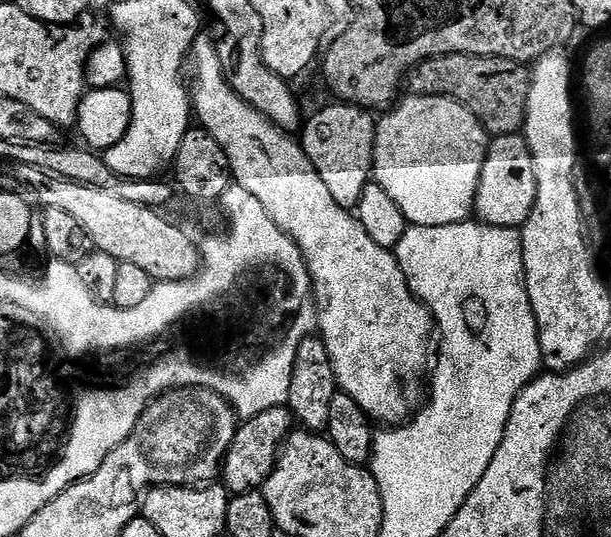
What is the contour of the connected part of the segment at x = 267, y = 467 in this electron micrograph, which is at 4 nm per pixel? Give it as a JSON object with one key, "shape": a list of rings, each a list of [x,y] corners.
{"shape":[[[288,405],[260,412],[254,418],[244,419],[238,425],[237,435],[231,448],[225,454],[220,472],[223,485],[230,495],[260,491],[264,487],[271,472],[276,468],[277,459],[294,429],[295,419],[293,413],[289,411]]]}

